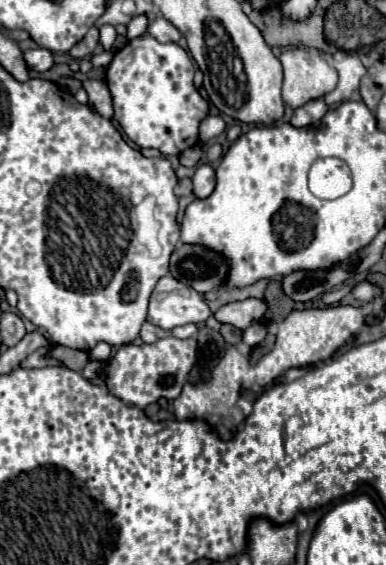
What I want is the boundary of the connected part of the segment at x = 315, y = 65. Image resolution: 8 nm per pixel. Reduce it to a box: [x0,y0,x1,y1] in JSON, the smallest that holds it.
[279,48,339,110]

